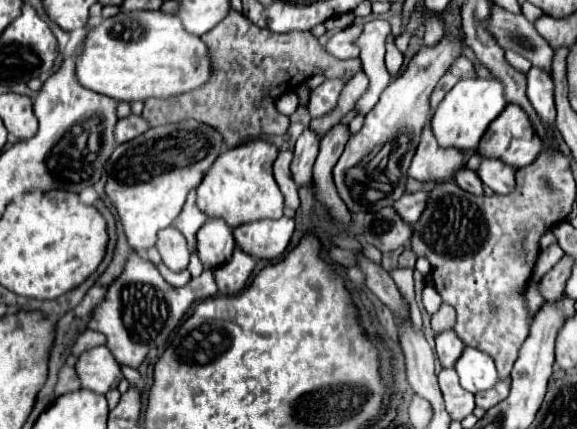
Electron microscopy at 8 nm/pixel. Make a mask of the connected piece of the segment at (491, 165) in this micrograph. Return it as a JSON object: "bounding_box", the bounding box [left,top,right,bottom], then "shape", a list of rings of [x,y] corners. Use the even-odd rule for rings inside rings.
{"bounding_box":[478,158,516,194],"shape":[[[482,158],[478,176],[494,192],[510,194],[514,190],[514,186],[516,186],[514,184],[514,172],[516,172],[514,166],[508,166],[504,162],[496,160],[496,158],[494,160],[492,158]]]}

